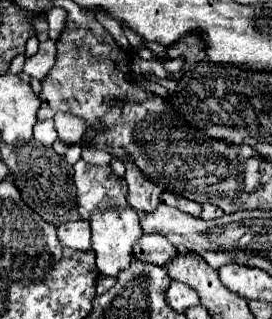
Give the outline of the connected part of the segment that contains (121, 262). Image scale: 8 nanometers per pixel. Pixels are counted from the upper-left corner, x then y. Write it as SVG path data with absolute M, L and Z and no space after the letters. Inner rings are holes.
M110 211L110 215L94 215L92 225L92 249L96 253L96 265L104 275L118 275L128 269L134 259L134 243L142 237L136 211Z

